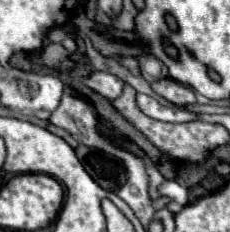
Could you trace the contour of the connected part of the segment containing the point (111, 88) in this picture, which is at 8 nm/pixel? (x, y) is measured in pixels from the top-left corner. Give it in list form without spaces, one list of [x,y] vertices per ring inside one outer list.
[[[91,71],[85,79],[85,85],[89,89],[93,89],[95,93],[99,93],[107,101],[117,99],[123,89],[123,81],[111,73],[105,73],[105,71]]]

